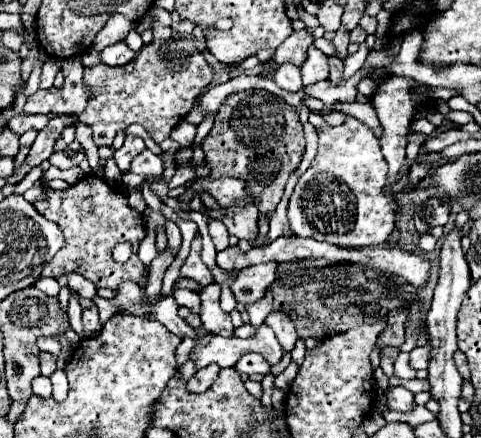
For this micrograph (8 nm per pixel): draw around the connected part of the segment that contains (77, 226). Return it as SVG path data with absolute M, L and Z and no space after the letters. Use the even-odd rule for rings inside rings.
M94 175L85 176L70 189L50 191L46 199L34 201L34 207L46 219L58 223L66 239L66 247L62 247L58 251L58 257L54 257L52 263L44 267L42 277L58 279L66 271L78 271L96 287L106 287L112 291L118 291L122 281L134 281L138 285L148 281L148 267L136 255L138 245L146 235L144 219L138 211L128 207L125 193L110 187L108 181ZM122 241L128 241L132 245L132 255L124 265L112 259L114 245Z

